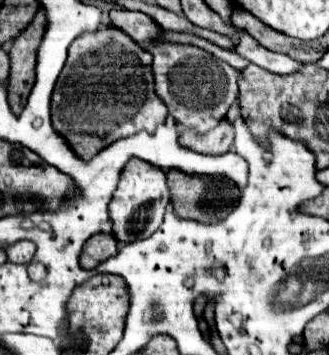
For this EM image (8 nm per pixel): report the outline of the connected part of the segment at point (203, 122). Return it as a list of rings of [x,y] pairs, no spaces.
[[[155,43],[147,51],[153,55],[151,69],[155,75],[155,93],[179,125],[195,129],[197,135],[203,135],[225,119],[231,103],[237,99],[237,79],[241,77],[239,71],[227,67],[211,53],[191,45]]]

